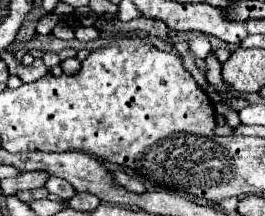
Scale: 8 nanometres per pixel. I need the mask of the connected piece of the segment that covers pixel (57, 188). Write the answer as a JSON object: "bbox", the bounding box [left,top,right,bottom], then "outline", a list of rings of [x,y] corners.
{"bbox":[44,176,76,200],"outline":[[[56,176],[46,178],[44,188],[46,188],[48,192],[52,192],[52,194],[58,194],[58,196],[60,196],[60,198],[64,198],[64,200],[68,200],[68,198],[72,198],[72,196],[76,194],[76,190],[74,190],[66,180],[56,178]]]}

